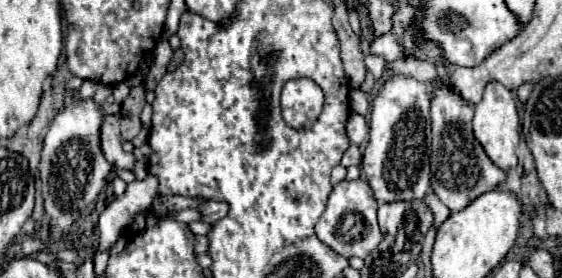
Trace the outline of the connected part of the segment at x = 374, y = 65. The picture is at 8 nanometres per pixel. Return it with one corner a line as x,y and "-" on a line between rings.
366,56
366,66
373,74
375,80
382,78
382,70
384,70
384,60
378,56

